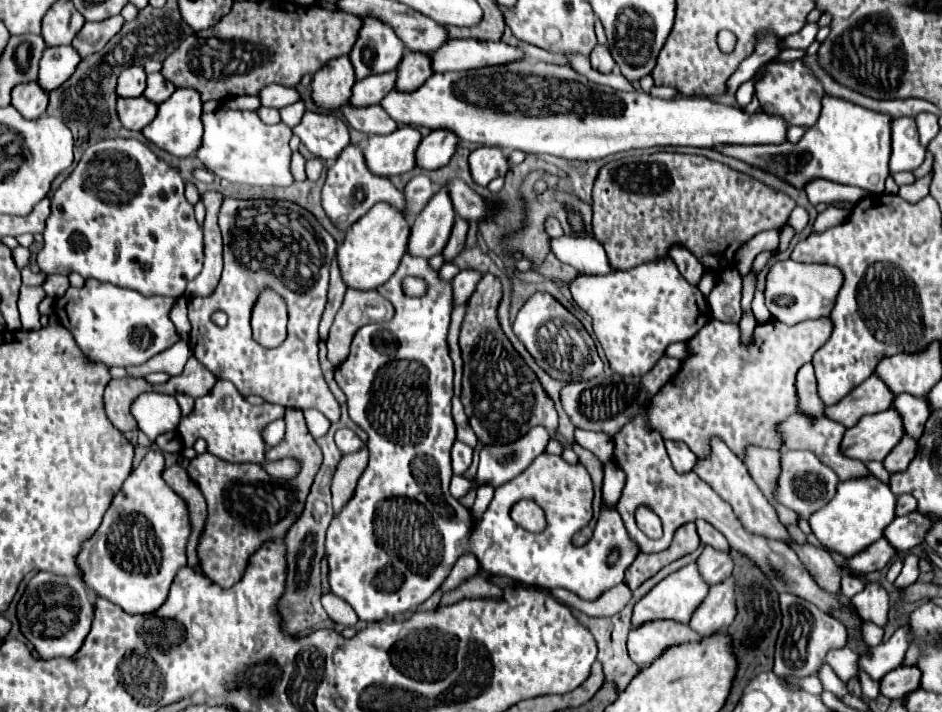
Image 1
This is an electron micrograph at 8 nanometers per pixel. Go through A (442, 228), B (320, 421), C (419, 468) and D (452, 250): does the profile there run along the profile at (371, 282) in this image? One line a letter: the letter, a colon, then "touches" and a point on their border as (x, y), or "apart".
A: touches (407, 238)
B: apart
C: touches (393, 273)
D: apart

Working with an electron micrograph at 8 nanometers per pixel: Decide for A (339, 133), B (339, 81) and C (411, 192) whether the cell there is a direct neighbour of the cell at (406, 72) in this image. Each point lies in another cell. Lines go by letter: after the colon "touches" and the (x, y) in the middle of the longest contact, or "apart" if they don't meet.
A: apart
B: apart
C: apart

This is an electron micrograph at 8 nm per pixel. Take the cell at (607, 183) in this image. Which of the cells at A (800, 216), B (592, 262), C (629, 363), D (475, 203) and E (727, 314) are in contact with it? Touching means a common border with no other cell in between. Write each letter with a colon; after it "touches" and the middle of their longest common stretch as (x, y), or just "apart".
A: touches (790, 214)
B: touches (605, 251)
C: touches (641, 264)
D: apart
E: touches (726, 268)

